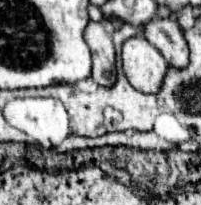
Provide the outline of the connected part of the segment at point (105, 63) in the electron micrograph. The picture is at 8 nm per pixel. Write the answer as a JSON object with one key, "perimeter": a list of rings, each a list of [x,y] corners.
{"perimeter":[[[90,21],[86,27],[86,43],[92,51],[92,79],[102,87],[112,87],[116,83],[116,51],[112,35],[102,27],[102,23]]]}

